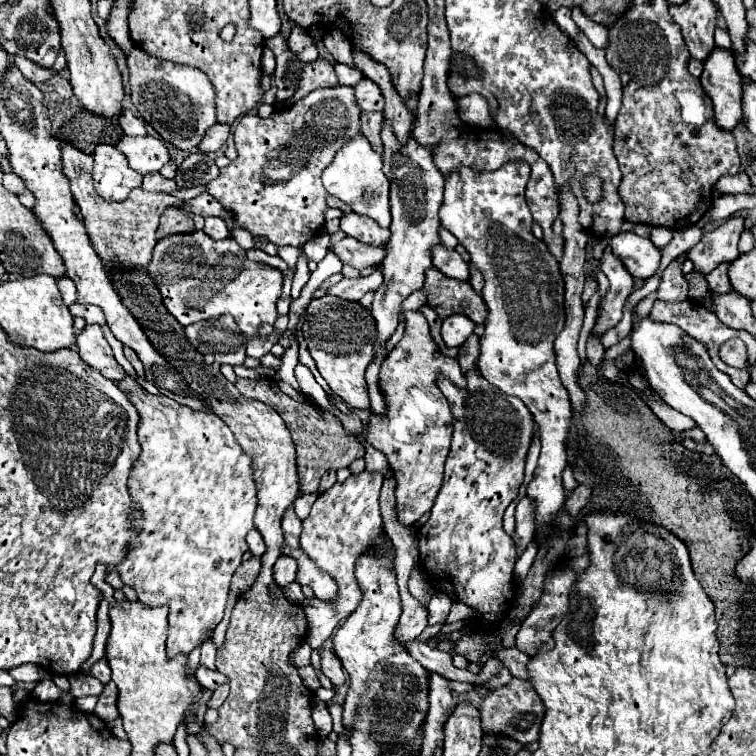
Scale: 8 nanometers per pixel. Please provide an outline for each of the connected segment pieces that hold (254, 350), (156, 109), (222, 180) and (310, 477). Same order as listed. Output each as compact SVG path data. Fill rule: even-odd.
M276 332L274 334L270 334L270 338L264 342L264 340L260 340L260 336L254 336L254 340L250 340L248 344L246 344L246 356L252 356L252 358L262 358L264 354L268 354L270 352L270 348L272 348L272 344L278 340L278 336L276 336Z
M134 44L126 54L126 62L130 70L132 104L140 116L172 146L194 150L206 136L206 130L216 122L214 88L208 76L192 66L158 60L138 48L138 44Z
M342 84L334 88L316 88L290 108L282 112L274 110L268 118L260 118L256 112L244 114L234 130L238 158L232 160L226 168L220 168L220 176L208 184L206 192L210 192L216 200L220 200L222 206L236 216L238 224L252 232L252 236L264 236L278 246L302 248L324 226L324 214L328 210L326 204L328 192L320 182L322 170L334 160L338 150L342 150L352 138L362 134L360 130L362 110L352 94L354 88Z
M238 378L236 388L242 396L246 398L254 398L260 400L268 406L272 406L282 420L286 422L286 426L290 428L294 446L296 446L296 456L298 456L298 472L300 472L300 480L302 480L302 492L320 492L320 480L328 470L340 470L340 468L348 468L354 460L364 458L366 450L362 446L362 442L348 434L344 430L344 424L340 422L338 416L334 416L330 410L320 408L318 404L314 404L312 400L294 400L288 394L284 394L278 386L278 382L274 378L258 378L258 380L248 380L248 378Z

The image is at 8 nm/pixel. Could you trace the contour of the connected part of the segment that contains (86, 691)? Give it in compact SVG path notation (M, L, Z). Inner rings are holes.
M80 672L68 676L70 680L70 694L74 698L84 698L84 696L100 696L104 686L100 680L92 678L92 676L84 676Z

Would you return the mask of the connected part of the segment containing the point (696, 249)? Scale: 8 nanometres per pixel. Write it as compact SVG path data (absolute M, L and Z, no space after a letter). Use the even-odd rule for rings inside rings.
M732 216L722 226L714 230L706 230L696 246L692 246L686 254L694 262L694 270L708 274L720 262L732 262L738 252L738 238L744 230L744 218Z

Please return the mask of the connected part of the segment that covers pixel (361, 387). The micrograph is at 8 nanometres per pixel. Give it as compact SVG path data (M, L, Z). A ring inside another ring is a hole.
M326 294L322 298L314 298L308 304L308 312L302 324L302 338L308 344L308 350L318 366L318 372L328 382L330 390L340 396L352 408L370 408L364 372L374 358L376 344L376 324L362 304L352 300L340 300L338 296Z

